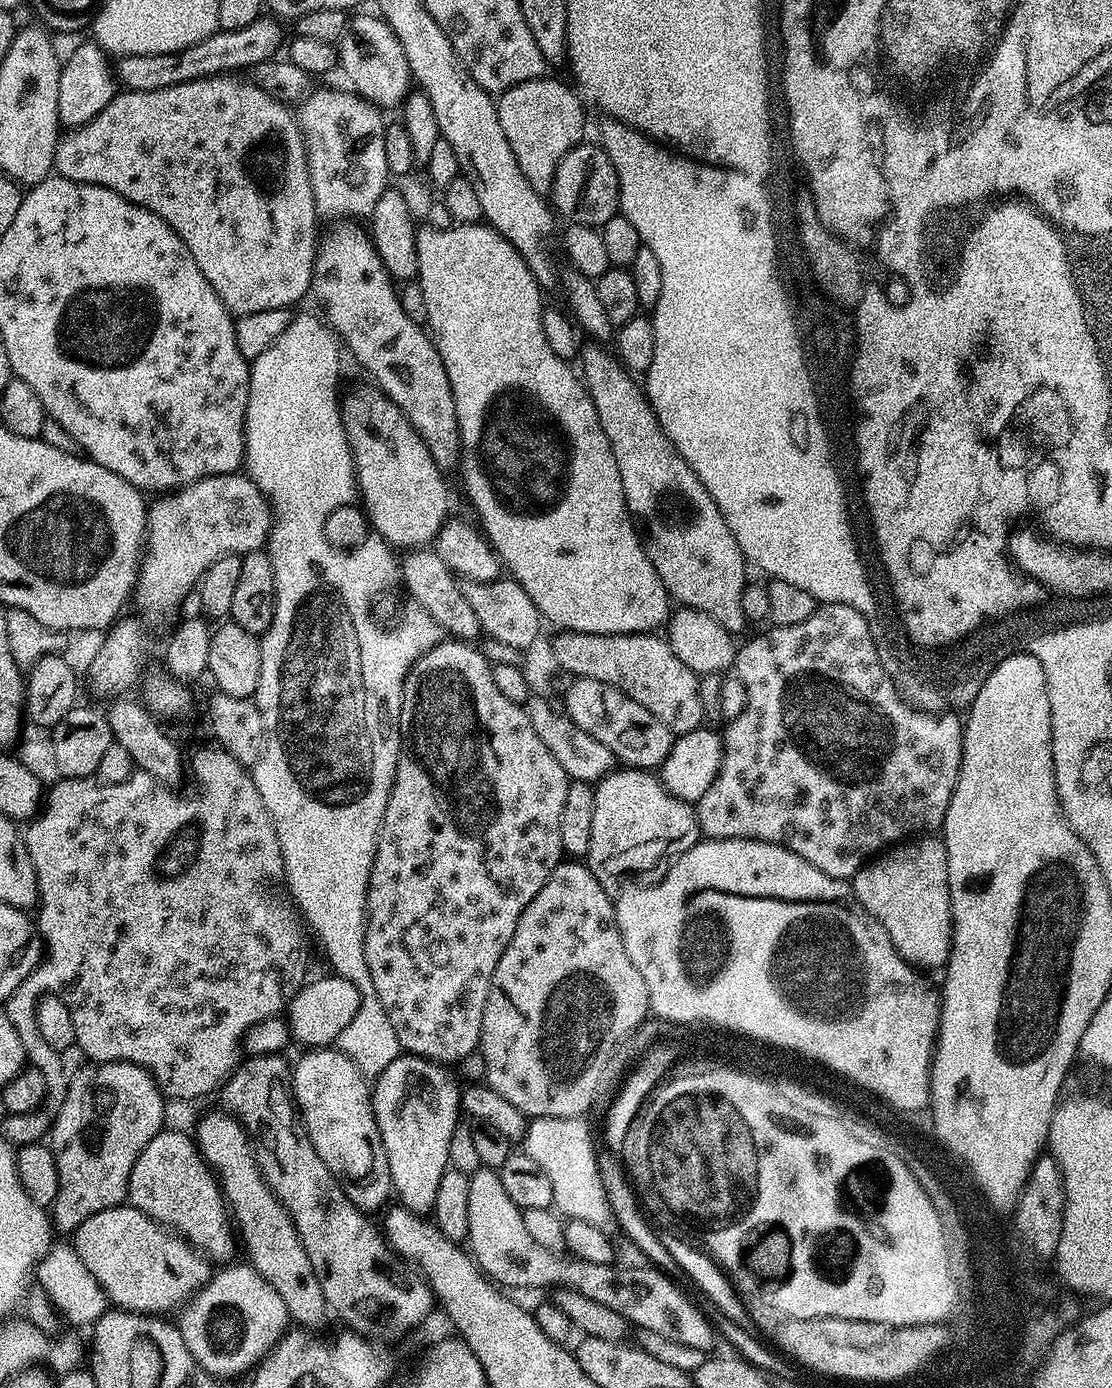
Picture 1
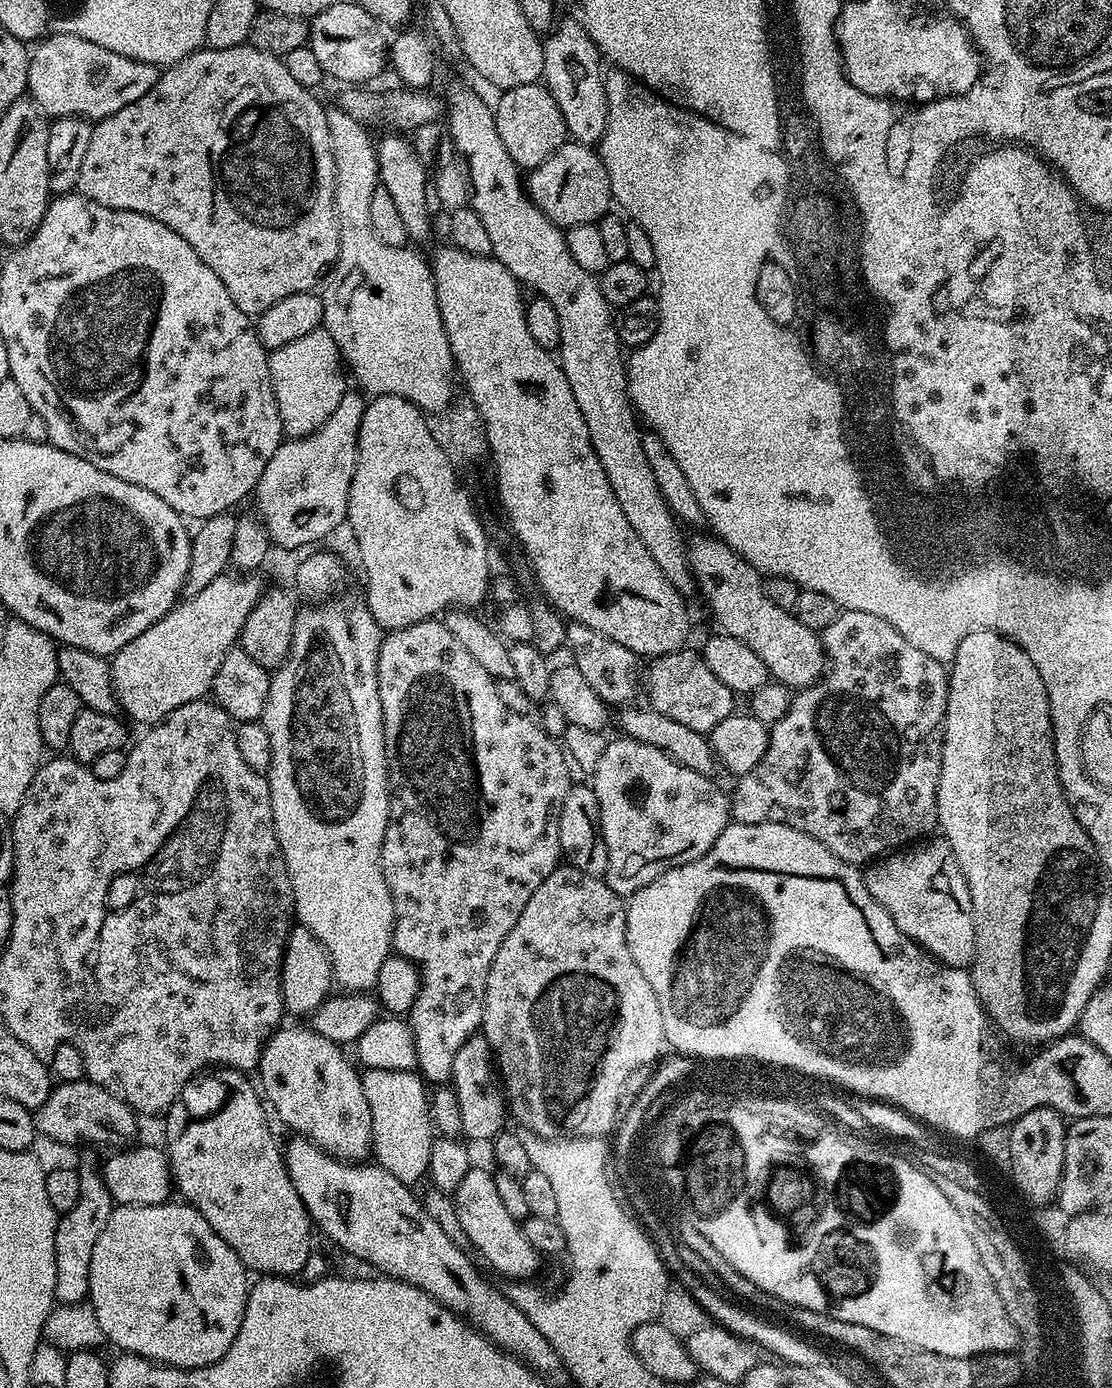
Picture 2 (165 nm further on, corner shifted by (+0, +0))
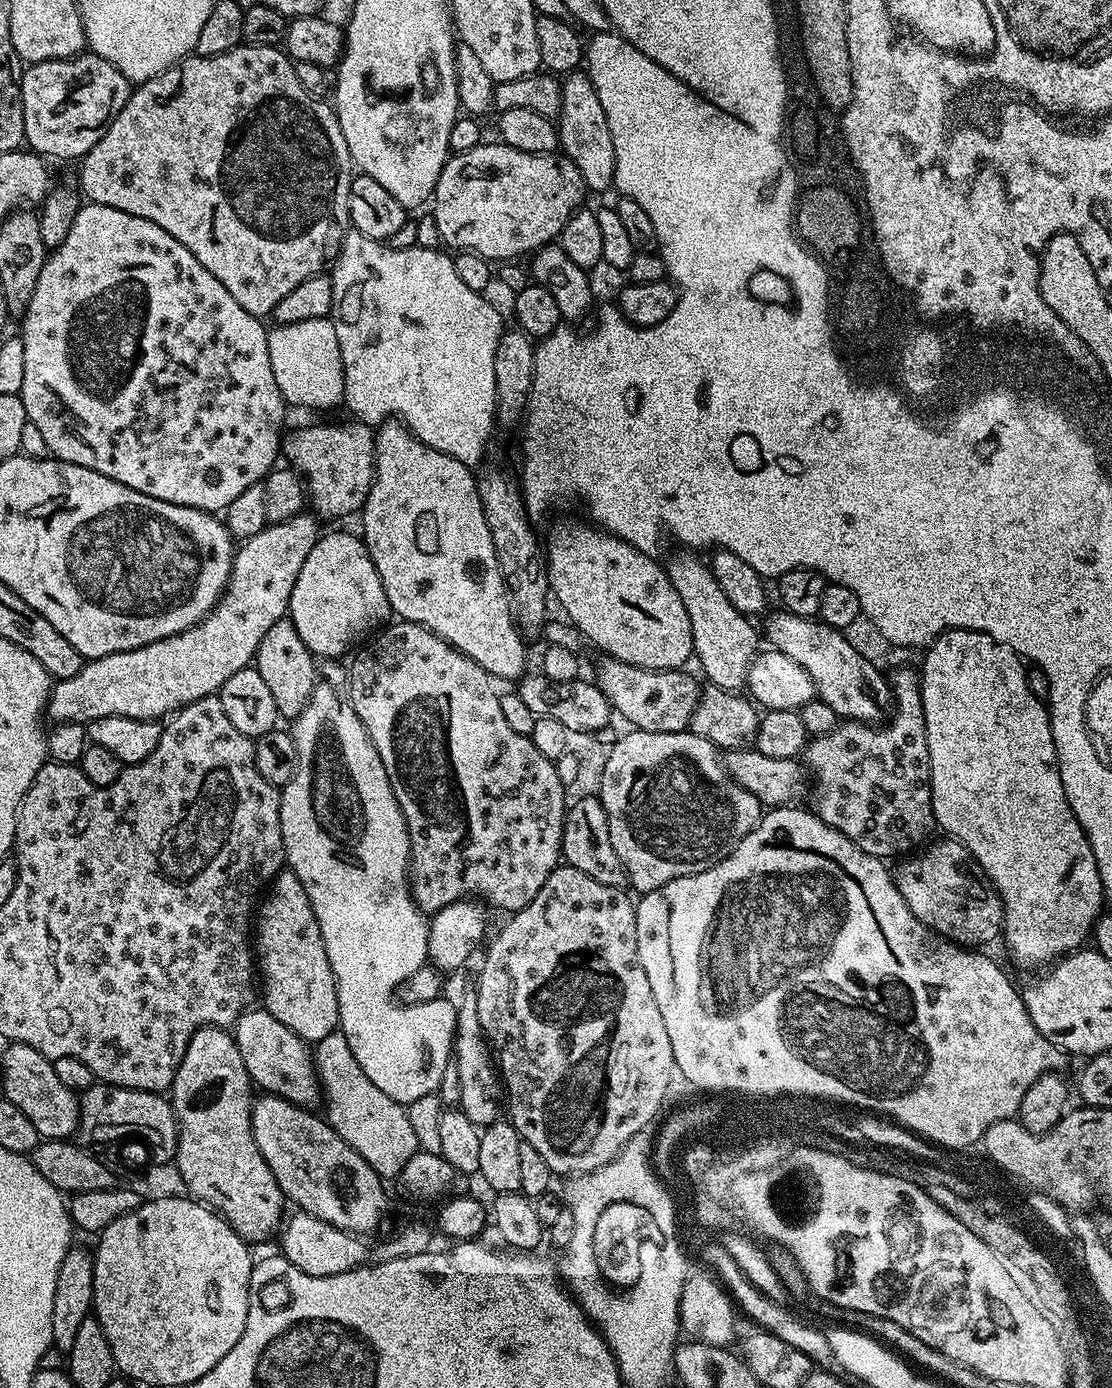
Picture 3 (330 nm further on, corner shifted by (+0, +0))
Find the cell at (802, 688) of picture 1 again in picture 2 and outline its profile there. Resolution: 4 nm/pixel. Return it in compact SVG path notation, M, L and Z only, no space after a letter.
M845 608L837 611L834 622L830 622L830 626L826 626L823 630L822 643L826 657L823 676L809 688L799 689L793 695L784 717L771 725L768 745L764 748L758 766L754 766L754 770L739 777L735 781L736 789L730 792L730 816L737 824L785 824L794 830L802 830L810 834L810 838L818 838L818 842L822 842L822 846L826 846L830 854L842 858L842 862L864 866L893 850L911 845L937 831L938 778L942 770L942 742L944 741L949 669L941 661L930 658L926 650L918 650L914 642L907 640L897 630L893 621L878 614L870 614L866 610Z

